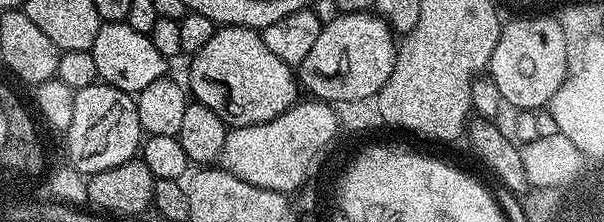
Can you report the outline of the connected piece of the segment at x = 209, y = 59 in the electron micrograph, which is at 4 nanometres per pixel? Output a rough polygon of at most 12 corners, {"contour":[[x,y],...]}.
{"contour":[[216,27],[190,60],[194,103],[269,122],[301,92],[253,28]]}

